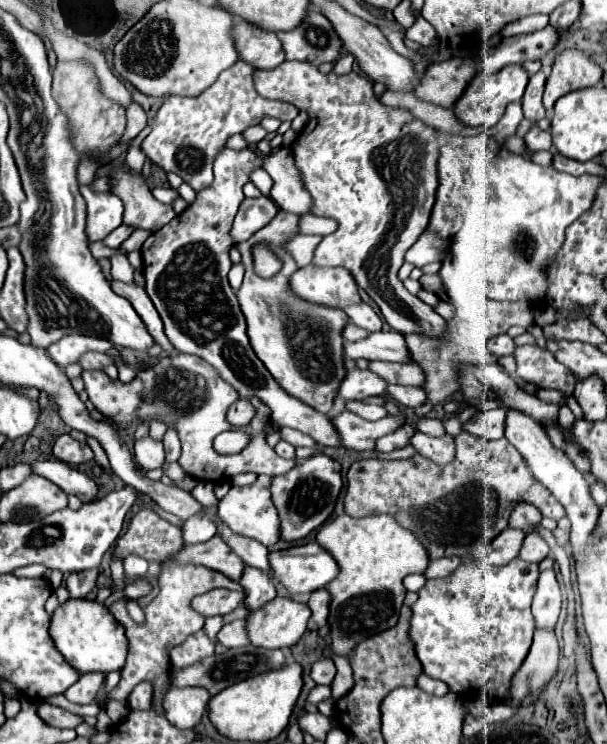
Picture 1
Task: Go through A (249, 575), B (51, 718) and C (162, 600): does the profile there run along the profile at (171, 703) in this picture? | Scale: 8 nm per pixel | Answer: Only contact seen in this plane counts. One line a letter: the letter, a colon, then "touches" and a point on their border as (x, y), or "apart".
A: apart
B: apart
C: touches (165, 695)

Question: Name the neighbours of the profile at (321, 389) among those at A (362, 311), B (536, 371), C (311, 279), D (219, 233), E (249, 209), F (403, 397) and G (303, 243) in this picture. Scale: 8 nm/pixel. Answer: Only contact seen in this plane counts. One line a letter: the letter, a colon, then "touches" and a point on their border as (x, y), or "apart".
A: touches (346, 315)
B: apart
C: touches (306, 300)
D: touches (266, 368)
E: touches (259, 229)
F: apart
G: touches (288, 251)

